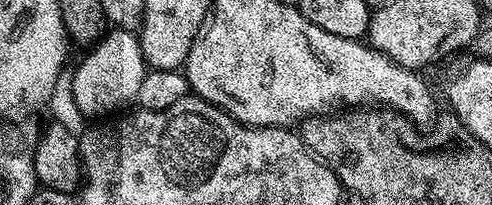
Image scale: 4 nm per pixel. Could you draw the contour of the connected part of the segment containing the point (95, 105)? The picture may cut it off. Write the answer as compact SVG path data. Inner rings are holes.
M111 29L102 39L90 44L86 51L87 56L76 65L75 72L69 76L73 101L77 101L77 109L80 113L85 117L91 115L107 117L123 109L118 107L123 107L126 103L134 104L139 98L141 81L149 70L147 62L143 59L138 34Z

